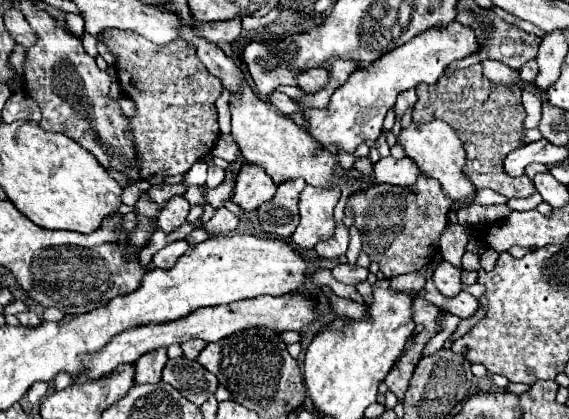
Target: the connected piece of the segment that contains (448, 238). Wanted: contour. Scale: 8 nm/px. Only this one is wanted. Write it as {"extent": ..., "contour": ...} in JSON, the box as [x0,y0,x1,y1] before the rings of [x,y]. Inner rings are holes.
{"extent":[440,224,468,266],"contour":[[[454,224],[454,228],[446,228],[440,236],[440,252],[444,256],[444,260],[452,262],[454,266],[462,266],[460,258],[464,254],[464,246],[468,242],[468,234],[466,228],[462,224]]]}

